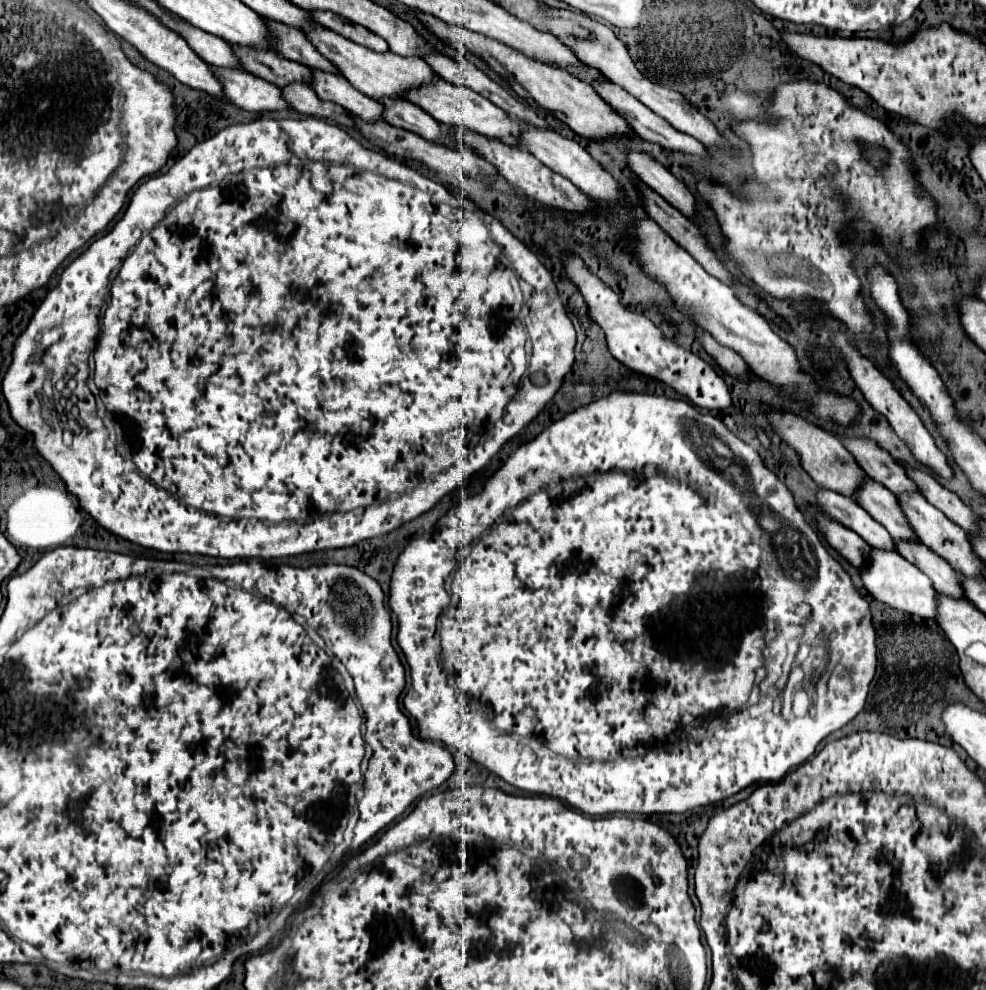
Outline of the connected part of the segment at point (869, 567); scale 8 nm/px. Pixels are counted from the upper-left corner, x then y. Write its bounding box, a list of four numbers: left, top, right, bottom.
[859,548,935,618]

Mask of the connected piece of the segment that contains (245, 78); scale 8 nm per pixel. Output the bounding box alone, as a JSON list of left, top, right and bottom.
[215,70,291,112]

